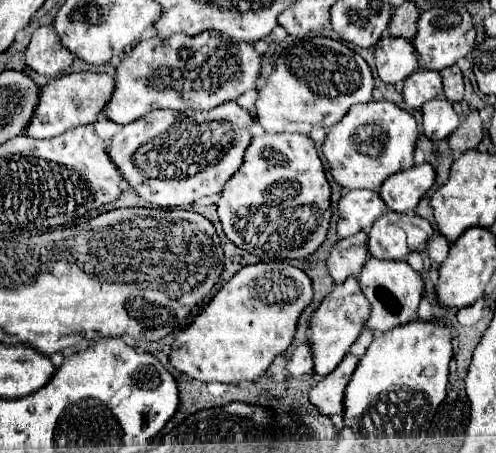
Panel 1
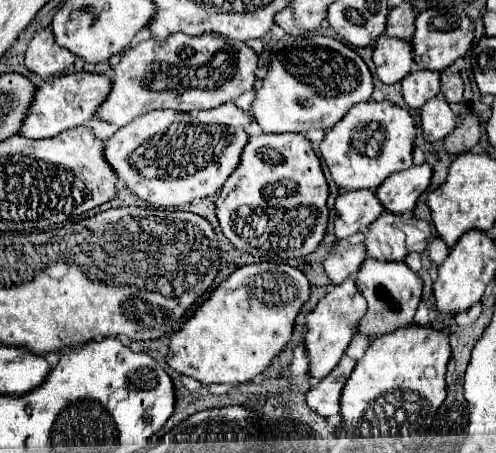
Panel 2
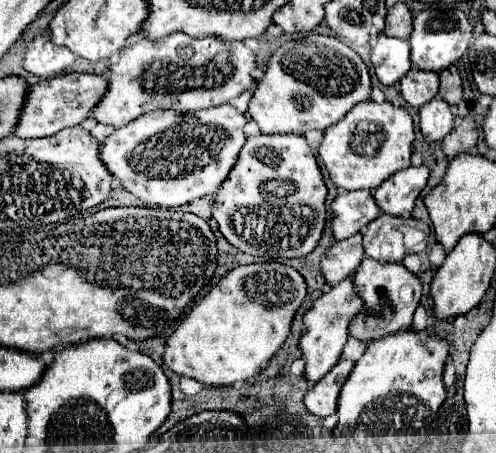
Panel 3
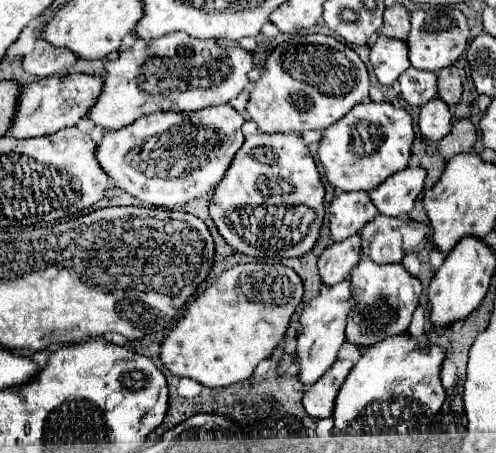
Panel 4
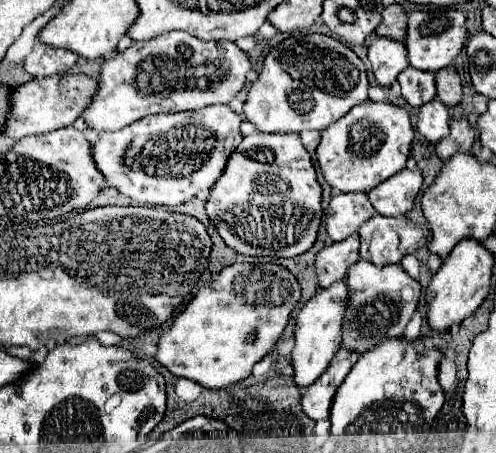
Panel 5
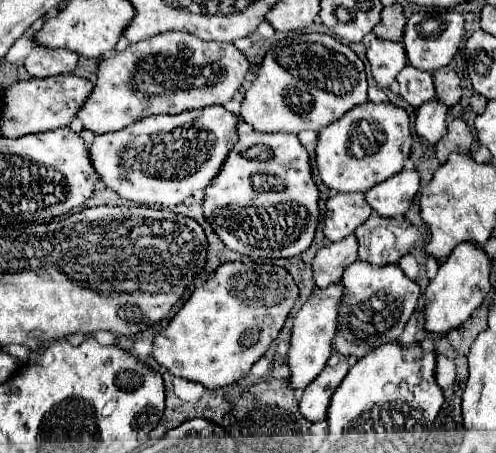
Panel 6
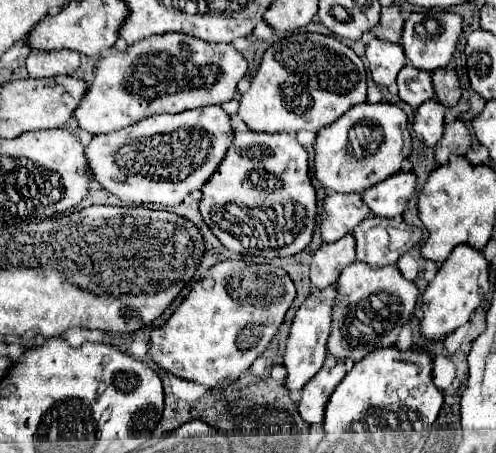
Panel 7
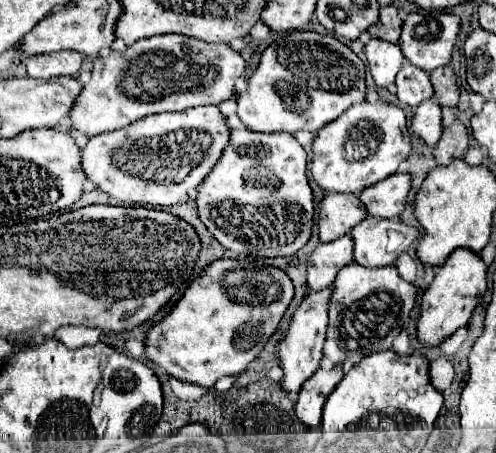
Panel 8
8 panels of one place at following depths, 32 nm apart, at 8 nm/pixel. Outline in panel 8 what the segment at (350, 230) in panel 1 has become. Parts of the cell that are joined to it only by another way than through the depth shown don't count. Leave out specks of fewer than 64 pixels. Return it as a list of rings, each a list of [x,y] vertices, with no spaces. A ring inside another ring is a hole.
[[[326,194],[318,214],[320,242],[332,242],[348,234],[364,216],[368,212],[356,194]]]

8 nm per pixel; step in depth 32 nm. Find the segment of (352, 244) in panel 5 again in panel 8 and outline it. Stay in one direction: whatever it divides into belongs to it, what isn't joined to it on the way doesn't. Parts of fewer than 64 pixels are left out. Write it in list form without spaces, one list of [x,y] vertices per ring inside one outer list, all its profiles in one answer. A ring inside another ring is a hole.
[[[342,236],[334,242],[320,244],[312,254],[308,262],[308,286],[312,290],[330,288],[336,280],[336,274],[340,268],[354,262],[352,256],[352,238]]]

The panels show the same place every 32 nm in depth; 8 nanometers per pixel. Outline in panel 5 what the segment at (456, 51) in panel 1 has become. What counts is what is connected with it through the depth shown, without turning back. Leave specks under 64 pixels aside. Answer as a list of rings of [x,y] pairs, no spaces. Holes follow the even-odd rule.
[[[432,8],[432,10],[412,12],[410,22],[408,22],[408,34],[406,34],[406,40],[404,40],[404,44],[408,48],[410,66],[414,66],[418,70],[438,72],[438,70],[450,66],[456,60],[456,56],[464,48],[466,38],[468,38],[466,18],[460,10]]]

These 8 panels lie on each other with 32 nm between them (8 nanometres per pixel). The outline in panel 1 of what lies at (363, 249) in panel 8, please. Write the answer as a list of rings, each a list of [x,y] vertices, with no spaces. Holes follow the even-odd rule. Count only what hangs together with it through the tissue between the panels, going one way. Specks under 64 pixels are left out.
[[[388,212],[372,224],[368,232],[368,250],[382,260],[404,260],[410,248],[406,246],[406,232],[400,226],[404,214]]]

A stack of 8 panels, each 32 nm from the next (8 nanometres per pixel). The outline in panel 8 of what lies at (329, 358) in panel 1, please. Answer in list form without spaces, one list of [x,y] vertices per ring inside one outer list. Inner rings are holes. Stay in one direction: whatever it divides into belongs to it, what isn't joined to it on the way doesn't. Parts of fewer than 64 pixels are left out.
[[[332,288],[310,290],[304,302],[296,308],[292,316],[292,324],[286,332],[286,338],[280,342],[280,366],[284,368],[282,388],[292,396],[300,392],[302,384],[312,378],[312,374],[320,368],[320,360],[324,356],[324,336],[328,330],[328,304],[330,304]]]

